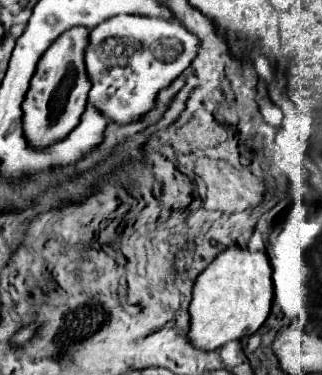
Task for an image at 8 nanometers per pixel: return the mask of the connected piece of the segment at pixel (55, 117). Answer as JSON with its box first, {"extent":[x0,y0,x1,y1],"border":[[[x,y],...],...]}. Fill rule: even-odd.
{"extent":[23,28,91,150],"border":[[[71,28],[71,30],[63,32],[47,48],[47,52],[41,56],[41,60],[37,64],[37,70],[31,78],[31,86],[23,100],[23,134],[27,138],[27,144],[33,150],[43,150],[43,148],[67,138],[77,128],[81,114],[85,112],[87,92],[91,88],[91,84],[87,84],[87,74],[83,72],[83,48],[87,46],[87,32],[89,32],[87,28]]]}

